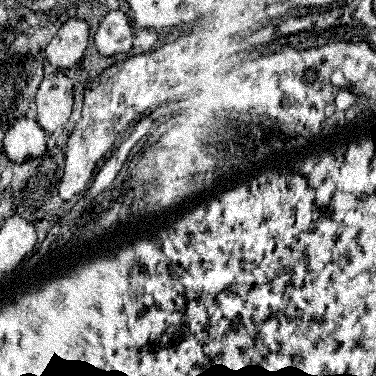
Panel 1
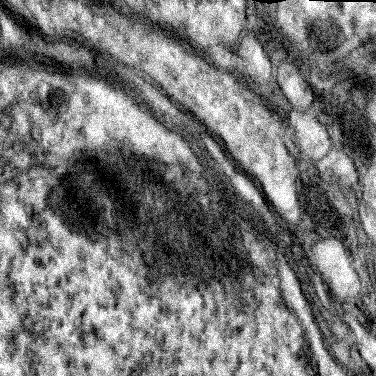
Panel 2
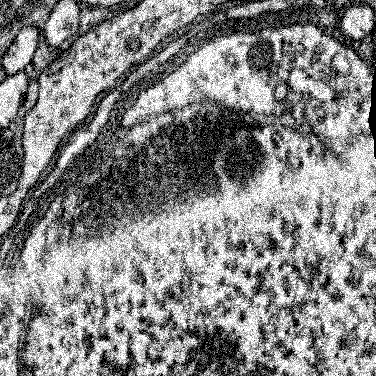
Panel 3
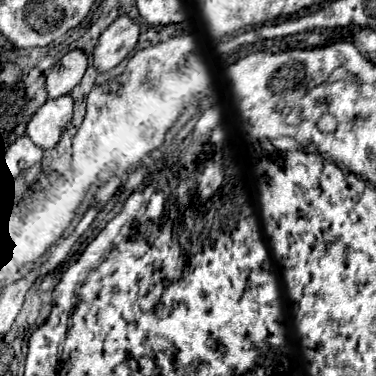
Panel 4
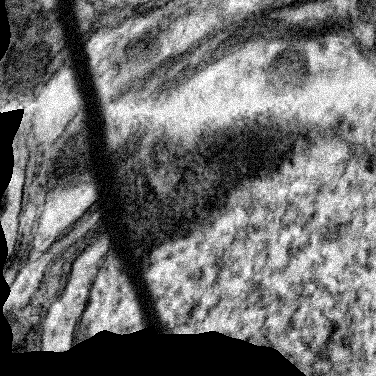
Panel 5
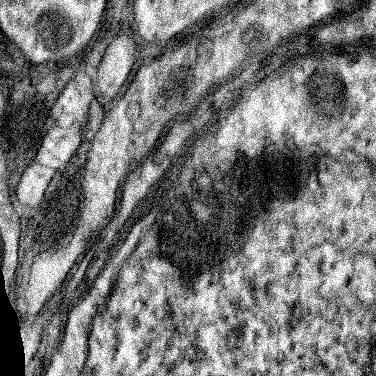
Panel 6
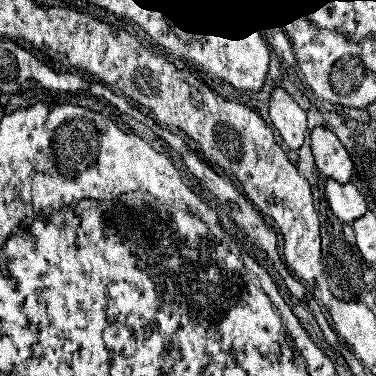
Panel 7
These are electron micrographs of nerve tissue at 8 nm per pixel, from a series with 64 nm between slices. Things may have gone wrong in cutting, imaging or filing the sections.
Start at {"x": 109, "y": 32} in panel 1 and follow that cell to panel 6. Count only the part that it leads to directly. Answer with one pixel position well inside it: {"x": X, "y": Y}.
{"x": 114, "y": 69}

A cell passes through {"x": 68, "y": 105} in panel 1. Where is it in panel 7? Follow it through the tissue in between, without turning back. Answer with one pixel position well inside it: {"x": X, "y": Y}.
{"x": 347, "y": 204}

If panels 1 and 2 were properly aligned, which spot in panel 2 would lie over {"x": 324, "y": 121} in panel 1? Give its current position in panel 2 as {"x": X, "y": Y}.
{"x": 38, "y": 138}

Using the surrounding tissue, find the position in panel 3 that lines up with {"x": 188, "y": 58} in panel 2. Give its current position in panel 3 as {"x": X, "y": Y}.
{"x": 133, "y": 9}

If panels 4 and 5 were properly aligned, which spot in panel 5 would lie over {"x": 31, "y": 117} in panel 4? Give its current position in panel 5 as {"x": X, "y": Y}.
{"x": 53, "y": 75}

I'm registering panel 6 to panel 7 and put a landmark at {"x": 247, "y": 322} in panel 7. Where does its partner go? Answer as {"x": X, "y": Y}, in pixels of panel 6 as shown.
{"x": 151, "y": 279}

